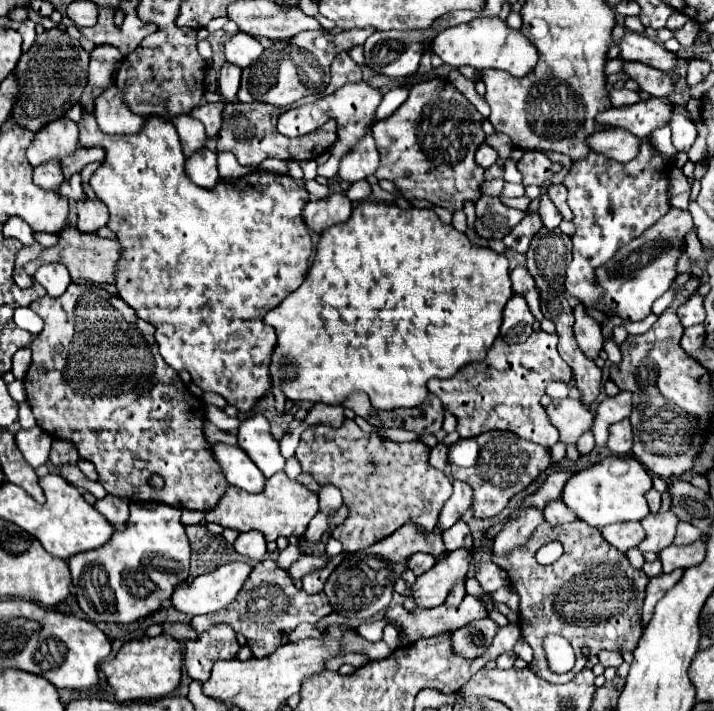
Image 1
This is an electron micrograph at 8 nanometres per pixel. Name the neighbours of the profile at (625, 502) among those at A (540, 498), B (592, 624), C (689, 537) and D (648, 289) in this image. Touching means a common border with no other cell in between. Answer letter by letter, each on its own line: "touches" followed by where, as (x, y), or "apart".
A: touches (564, 485)
B: touches (590, 524)
C: apart
D: apart

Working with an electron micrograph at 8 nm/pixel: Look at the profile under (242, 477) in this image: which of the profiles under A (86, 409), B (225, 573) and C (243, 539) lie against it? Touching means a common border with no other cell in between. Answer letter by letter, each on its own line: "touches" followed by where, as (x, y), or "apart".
A: touches (218, 466)
B: apart
C: apart

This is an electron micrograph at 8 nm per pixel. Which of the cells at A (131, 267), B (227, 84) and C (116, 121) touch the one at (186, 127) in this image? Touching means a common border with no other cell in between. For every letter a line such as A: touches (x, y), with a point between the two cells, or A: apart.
A: touches (178, 137)
B: apart
C: apart

